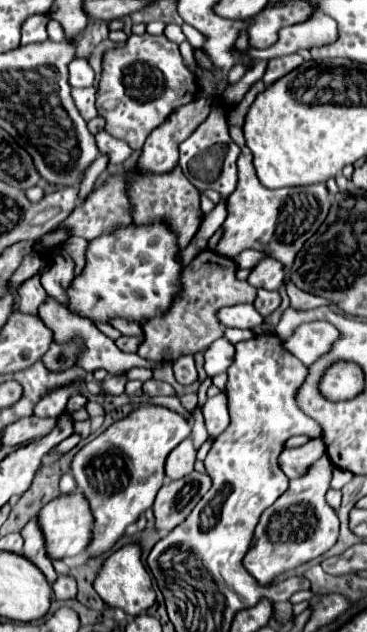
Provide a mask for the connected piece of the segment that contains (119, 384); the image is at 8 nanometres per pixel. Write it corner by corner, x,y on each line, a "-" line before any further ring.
120,376
120,378
108,378
106,382
102,382
102,388
104,388
108,394
116,396
116,394
122,394
122,392
124,392
126,382
128,382
126,376

